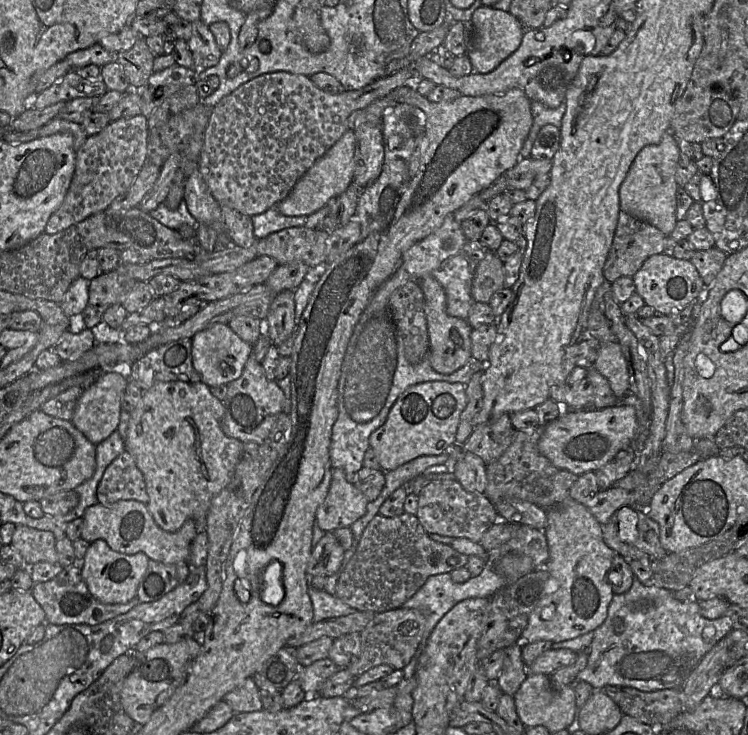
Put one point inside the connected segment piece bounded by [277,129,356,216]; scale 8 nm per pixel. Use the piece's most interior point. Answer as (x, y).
(330, 175)

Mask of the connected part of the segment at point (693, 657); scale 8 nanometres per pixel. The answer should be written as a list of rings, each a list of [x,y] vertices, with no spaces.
[[[634,577],[627,592],[613,595],[607,617],[595,631],[553,643],[552,649],[570,649],[576,653],[587,651],[587,666],[578,673],[577,680],[589,683],[594,690],[602,690],[605,686],[628,687],[642,692],[680,690],[704,655],[732,630],[732,622],[728,617],[706,619],[699,614],[697,601],[681,602],[674,597],[672,591],[654,585],[645,586]]]

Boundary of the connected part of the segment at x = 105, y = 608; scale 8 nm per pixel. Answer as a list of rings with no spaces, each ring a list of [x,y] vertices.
[[[80,563],[64,568],[51,580],[34,584],[31,594],[44,610],[46,622],[53,625],[97,625],[125,614],[141,603],[136,596],[125,604],[103,604],[99,602],[91,595],[81,576]]]

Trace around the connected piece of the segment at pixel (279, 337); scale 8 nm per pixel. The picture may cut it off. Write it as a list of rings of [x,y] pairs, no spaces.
[[[293,290],[278,293],[270,305],[267,327],[264,331],[277,347],[296,330]]]

